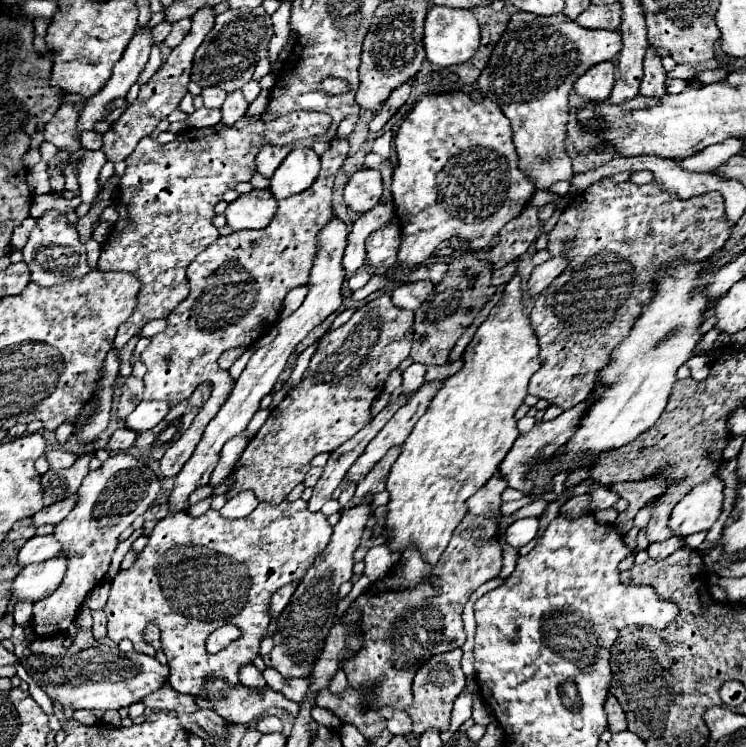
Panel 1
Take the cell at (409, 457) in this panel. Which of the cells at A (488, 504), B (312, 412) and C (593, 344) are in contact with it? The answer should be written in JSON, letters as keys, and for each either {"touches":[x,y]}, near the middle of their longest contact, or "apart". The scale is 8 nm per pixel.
{"A":{"touches":[476,491]},"B":"apart","C":{"touches":[539,353]}}

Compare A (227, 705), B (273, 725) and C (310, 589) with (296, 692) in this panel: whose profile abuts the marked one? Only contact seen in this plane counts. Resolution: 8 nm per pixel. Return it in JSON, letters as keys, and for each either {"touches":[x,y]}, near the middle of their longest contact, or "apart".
{"A":{"touches":[283,695]},"B":"apart","C":{"touches":[284,675]}}

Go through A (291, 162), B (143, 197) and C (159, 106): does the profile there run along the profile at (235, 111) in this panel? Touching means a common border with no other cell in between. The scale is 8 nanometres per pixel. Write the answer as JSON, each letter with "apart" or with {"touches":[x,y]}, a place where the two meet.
{"A":"apart","B":{"touches":[232,123]},"C":"apart"}

